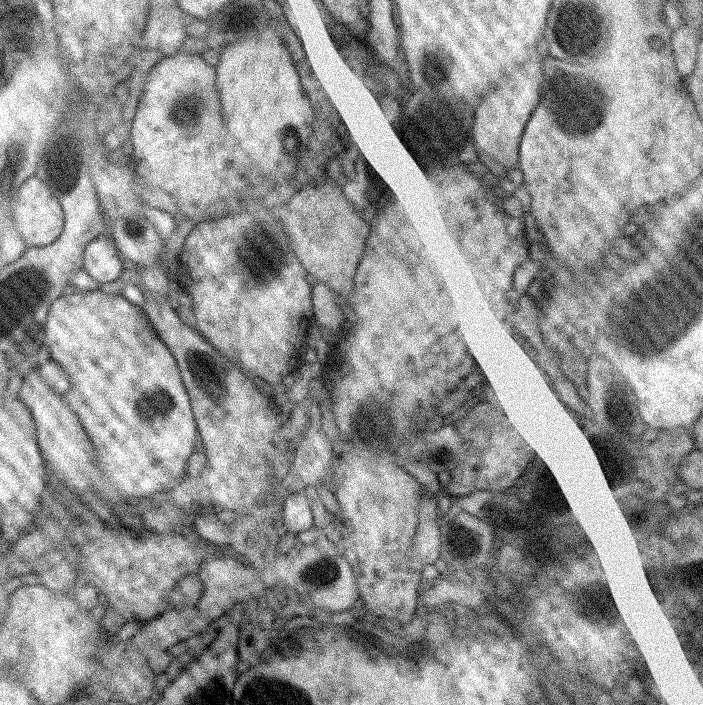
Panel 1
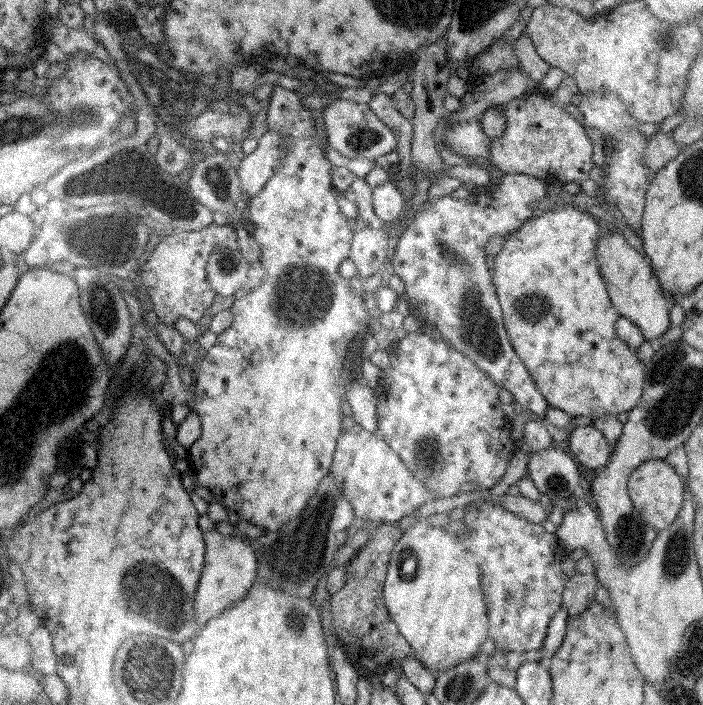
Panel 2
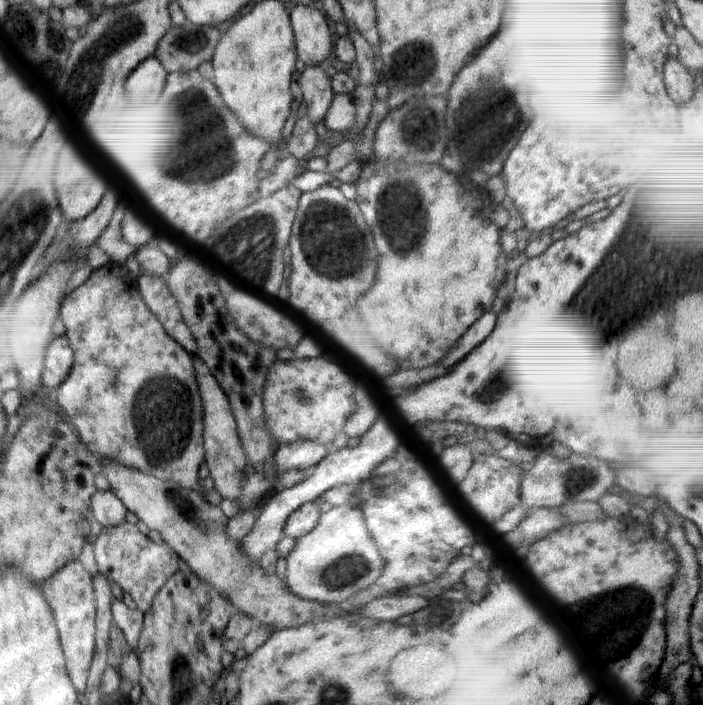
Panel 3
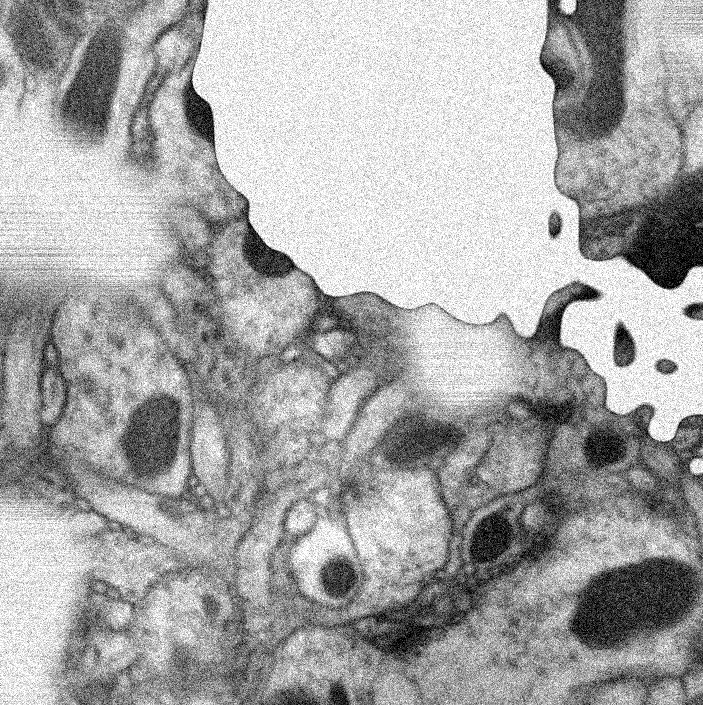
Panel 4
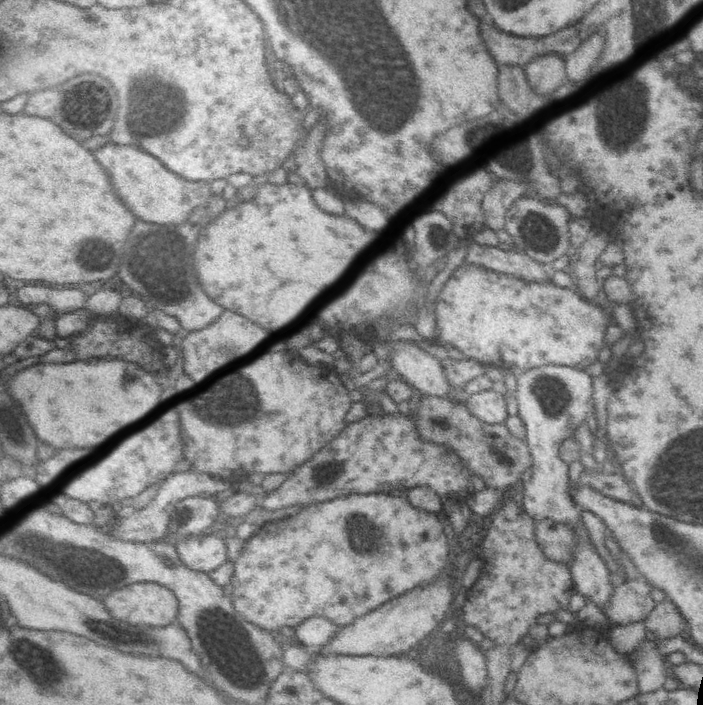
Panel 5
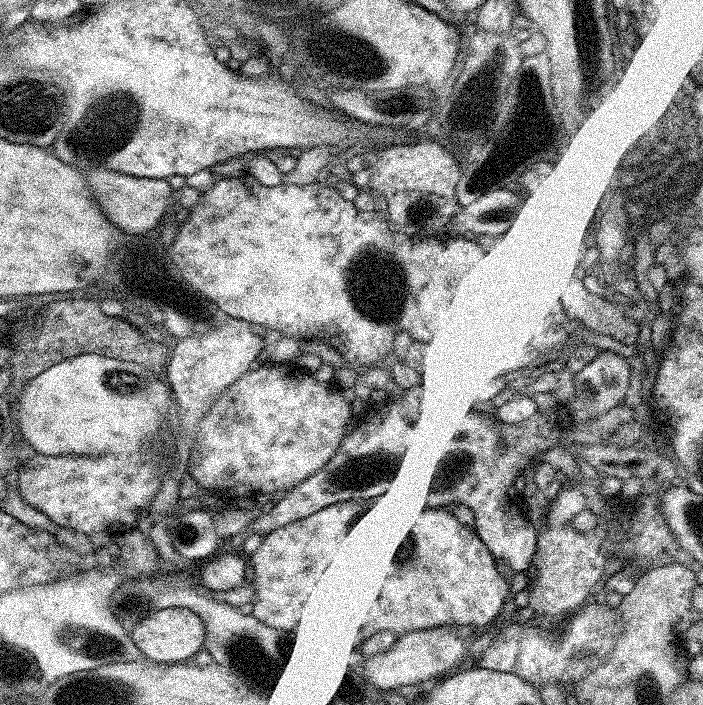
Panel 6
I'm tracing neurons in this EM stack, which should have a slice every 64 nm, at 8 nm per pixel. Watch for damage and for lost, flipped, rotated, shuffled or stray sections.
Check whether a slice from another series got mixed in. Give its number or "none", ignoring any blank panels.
none

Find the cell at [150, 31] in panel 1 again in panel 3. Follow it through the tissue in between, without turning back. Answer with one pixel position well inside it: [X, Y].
[144, 87]

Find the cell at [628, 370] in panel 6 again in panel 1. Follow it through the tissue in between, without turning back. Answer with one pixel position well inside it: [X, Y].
[324, 576]

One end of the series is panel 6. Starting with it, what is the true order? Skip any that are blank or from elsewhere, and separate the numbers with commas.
6, 2, 1, 5, 4, 3

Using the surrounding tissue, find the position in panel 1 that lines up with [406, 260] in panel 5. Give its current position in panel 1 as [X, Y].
[407, 425]

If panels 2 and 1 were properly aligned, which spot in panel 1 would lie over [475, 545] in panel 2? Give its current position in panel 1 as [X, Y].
[222, 164]

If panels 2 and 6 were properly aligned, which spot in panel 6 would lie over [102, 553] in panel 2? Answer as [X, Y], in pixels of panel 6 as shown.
[150, 74]

